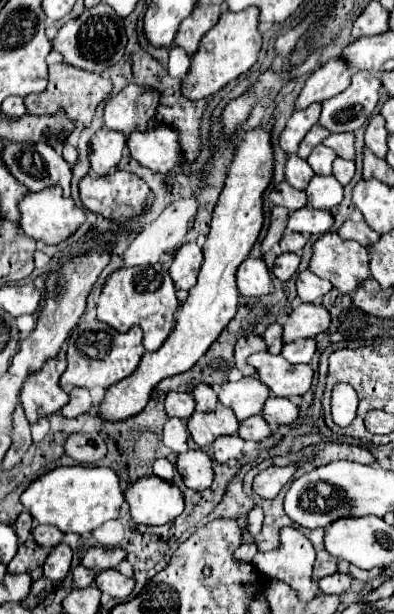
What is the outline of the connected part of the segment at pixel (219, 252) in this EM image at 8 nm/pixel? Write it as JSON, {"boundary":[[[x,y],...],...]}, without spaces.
{"boundary":[[[273,119],[263,121],[261,125],[245,131],[241,143],[237,145],[233,163],[229,165],[225,189],[219,195],[219,201],[213,209],[211,231],[203,245],[205,261],[201,265],[197,285],[189,291],[187,301],[181,305],[179,315],[177,315],[177,325],[173,333],[167,337],[165,345],[161,345],[161,349],[153,353],[145,353],[133,377],[125,377],[125,381],[119,381],[117,385],[107,389],[103,401],[95,407],[97,417],[101,421],[119,423],[119,421],[127,421],[129,417],[139,415],[149,403],[149,397],[155,385],[163,381],[165,377],[187,373],[201,359],[201,355],[213,345],[213,341],[221,335],[225,325],[235,317],[237,301],[239,301],[235,275],[237,275],[239,265],[249,257],[249,251],[253,249],[263,229],[263,219],[265,219],[263,195],[273,181],[275,157],[273,157],[271,131],[273,131]]]}

